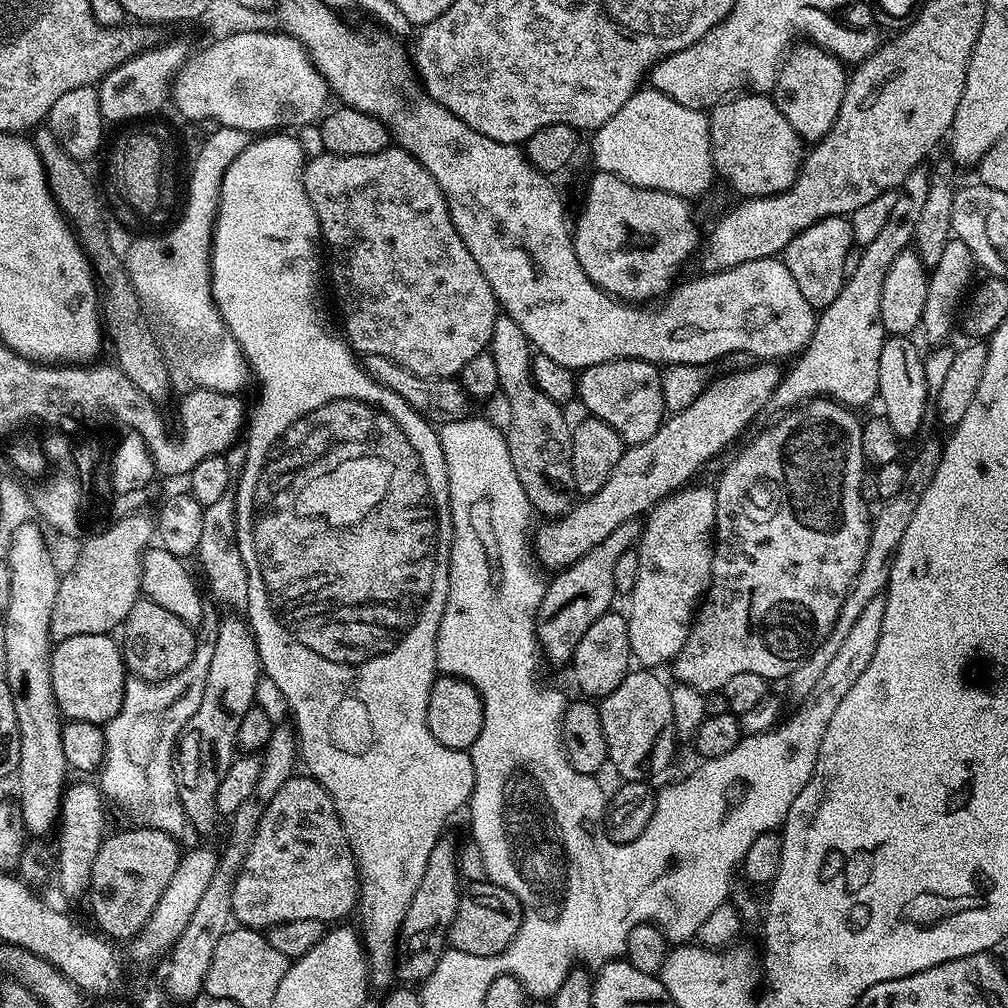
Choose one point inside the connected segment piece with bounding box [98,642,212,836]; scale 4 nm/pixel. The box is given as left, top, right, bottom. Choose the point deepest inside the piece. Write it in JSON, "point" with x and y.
{"point":[139,742]}

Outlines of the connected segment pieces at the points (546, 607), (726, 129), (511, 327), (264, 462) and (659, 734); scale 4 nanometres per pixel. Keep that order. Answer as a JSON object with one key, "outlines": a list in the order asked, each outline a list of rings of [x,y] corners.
{"outlines":[[[[628,520],[614,534],[602,538],[594,550],[582,554],[578,562],[568,568],[559,569],[556,576],[547,581],[544,597],[536,615],[536,642],[540,646],[543,659],[556,664],[567,665],[572,659],[582,634],[601,614],[613,607],[612,596],[617,595],[614,586],[614,565],[622,554],[626,554],[639,541],[641,525],[636,520]]],[[[740,94],[716,105],[708,125],[716,175],[744,198],[787,192],[800,173],[802,141],[782,118],[778,106],[764,94]]],[[[497,315],[487,351],[491,352],[498,369],[499,391],[508,399],[506,439],[514,474],[518,474],[526,498],[539,515],[541,512],[544,518],[559,518],[568,513],[574,503],[574,474],[570,466],[573,425],[564,421],[565,409],[561,405],[537,390],[530,365],[534,352],[514,318]]],[[[264,134],[259,138],[253,139],[246,146],[246,150],[242,150],[242,154],[238,154],[238,158],[234,158],[234,162],[230,162],[230,166],[226,170],[226,174],[222,178],[222,186],[220,187],[220,205],[216,211],[216,224],[212,230],[212,302],[216,307],[216,311],[220,313],[220,318],[224,322],[227,335],[233,336],[236,339],[236,344],[241,348],[243,359],[246,361],[247,367],[256,375],[256,380],[260,383],[260,397],[257,398],[257,408],[251,409],[250,415],[246,420],[246,462],[243,471],[239,473],[238,479],[234,484],[234,493],[236,499],[236,538],[238,550],[242,554],[242,562],[248,571],[249,576],[249,598],[246,607],[246,620],[251,627],[252,635],[256,638],[257,654],[260,655],[260,666],[263,675],[271,681],[274,686],[278,686],[282,694],[285,696],[285,702],[290,709],[291,715],[296,715],[296,724],[294,723],[294,731],[298,737],[298,756],[306,767],[307,775],[313,780],[319,782],[324,787],[326,794],[330,794],[330,798],[334,802],[334,810],[338,814],[338,818],[344,823],[344,833],[348,839],[348,845],[352,851],[352,857],[356,860],[356,874],[358,877],[358,916],[360,912],[360,924],[358,923],[359,931],[362,933],[364,941],[364,951],[368,953],[368,966],[370,969],[370,980],[373,985],[388,984],[391,985],[394,980],[394,969],[396,967],[396,941],[400,938],[400,923],[402,918],[406,918],[406,910],[410,910],[410,902],[414,898],[414,890],[418,890],[418,882],[422,882],[422,874],[426,874],[426,858],[430,858],[430,850],[434,850],[434,846],[445,835],[444,827],[448,824],[448,819],[459,810],[460,807],[467,805],[472,798],[474,790],[474,782],[476,775],[474,774],[474,762],[472,761],[471,751],[462,749],[450,749],[449,746],[442,746],[442,742],[438,742],[438,738],[434,738],[434,734],[430,734],[430,726],[426,718],[426,710],[430,702],[430,690],[433,682],[438,679],[438,669],[436,666],[436,635],[438,634],[438,626],[442,622],[442,614],[446,610],[446,594],[448,593],[448,575],[450,574],[450,550],[452,549],[452,515],[448,509],[448,475],[446,474],[446,458],[442,454],[440,446],[440,433],[429,421],[424,417],[419,416],[413,408],[410,407],[398,394],[394,394],[392,390],[386,390],[384,386],[378,382],[374,382],[364,370],[364,365],[358,359],[357,353],[353,352],[348,341],[344,339],[341,329],[332,325],[332,320],[328,317],[328,312],[324,309],[324,296],[320,293],[320,252],[322,256],[322,248],[318,241],[321,239],[320,223],[314,214],[314,206],[310,202],[310,198],[304,189],[304,165],[306,163],[306,155],[304,150],[297,142],[297,137],[292,134]]],[[[632,670],[625,676],[623,682],[599,701],[598,707],[602,718],[602,734],[608,747],[608,764],[616,767],[616,772],[624,782],[644,782],[655,772],[660,772],[672,760],[678,741],[672,731],[672,711],[670,710],[671,687],[656,677],[652,670]]]]}

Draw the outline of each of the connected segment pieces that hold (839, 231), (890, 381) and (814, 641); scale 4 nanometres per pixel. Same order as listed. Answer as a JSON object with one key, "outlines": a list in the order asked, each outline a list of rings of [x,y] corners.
{"outlines":[[[[831,216],[822,218],[822,222],[814,222],[814,226],[802,230],[802,234],[798,234],[784,247],[784,264],[790,274],[794,274],[798,290],[802,290],[802,295],[812,308],[823,310],[830,306],[830,302],[834,302],[834,298],[838,298],[845,281],[843,266],[846,254],[850,254],[853,247],[851,219],[842,216]]],[[[889,335],[882,346],[882,358],[878,358],[879,403],[884,403],[882,415],[894,426],[894,434],[902,438],[912,436],[924,424],[924,411],[930,408],[928,372],[920,352],[911,344],[908,336]]],[[[817,398],[801,404],[799,408],[781,415],[773,428],[756,436],[732,461],[728,469],[714,484],[716,489],[716,531],[714,533],[714,551],[712,553],[712,582],[699,605],[692,621],[692,629],[686,638],[686,646],[676,655],[670,665],[670,671],[681,684],[690,686],[702,693],[718,692],[724,689],[726,682],[734,674],[758,674],[763,680],[783,681],[796,669],[796,665],[807,660],[813,648],[816,648],[830,634],[838,614],[842,610],[844,596],[850,590],[858,570],[862,570],[862,558],[866,558],[866,546],[870,542],[870,508],[859,494],[859,483],[866,473],[866,461],[862,454],[862,420],[853,409],[837,404],[835,400]]]]}

